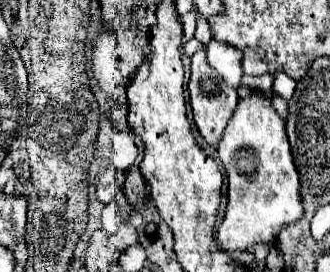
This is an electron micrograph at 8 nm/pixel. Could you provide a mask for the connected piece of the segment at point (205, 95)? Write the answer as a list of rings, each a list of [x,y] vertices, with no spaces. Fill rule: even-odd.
[[[205,48],[197,50],[195,56],[191,58],[191,80],[189,80],[189,92],[191,92],[191,108],[193,108],[193,120],[197,124],[197,130],[205,138],[209,146],[217,146],[221,140],[221,134],[233,116],[233,110],[237,108],[239,96],[237,90],[227,86],[221,76],[207,64],[205,58]]]

